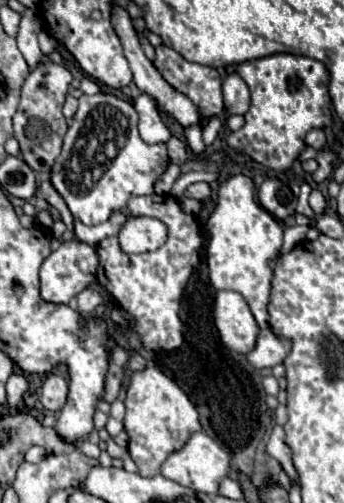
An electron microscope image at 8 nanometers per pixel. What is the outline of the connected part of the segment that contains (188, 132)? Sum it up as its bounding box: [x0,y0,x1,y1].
[185,127,205,155]

